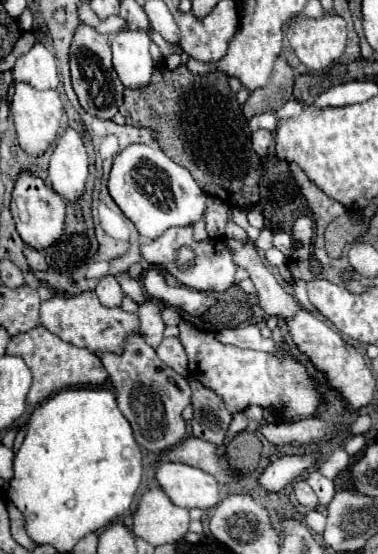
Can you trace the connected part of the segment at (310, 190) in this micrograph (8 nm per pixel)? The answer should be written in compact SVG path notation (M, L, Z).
M290 163L290 169L292 169L292 175L294 175L296 183L300 185L300 189L302 189L302 193L304 193L304 197L306 197L312 213L314 213L316 235L324 235L326 225L332 223L338 215L346 213L346 207L344 207L340 201L328 197L322 189L318 189L318 187L304 175L304 171L302 171L298 165Z

